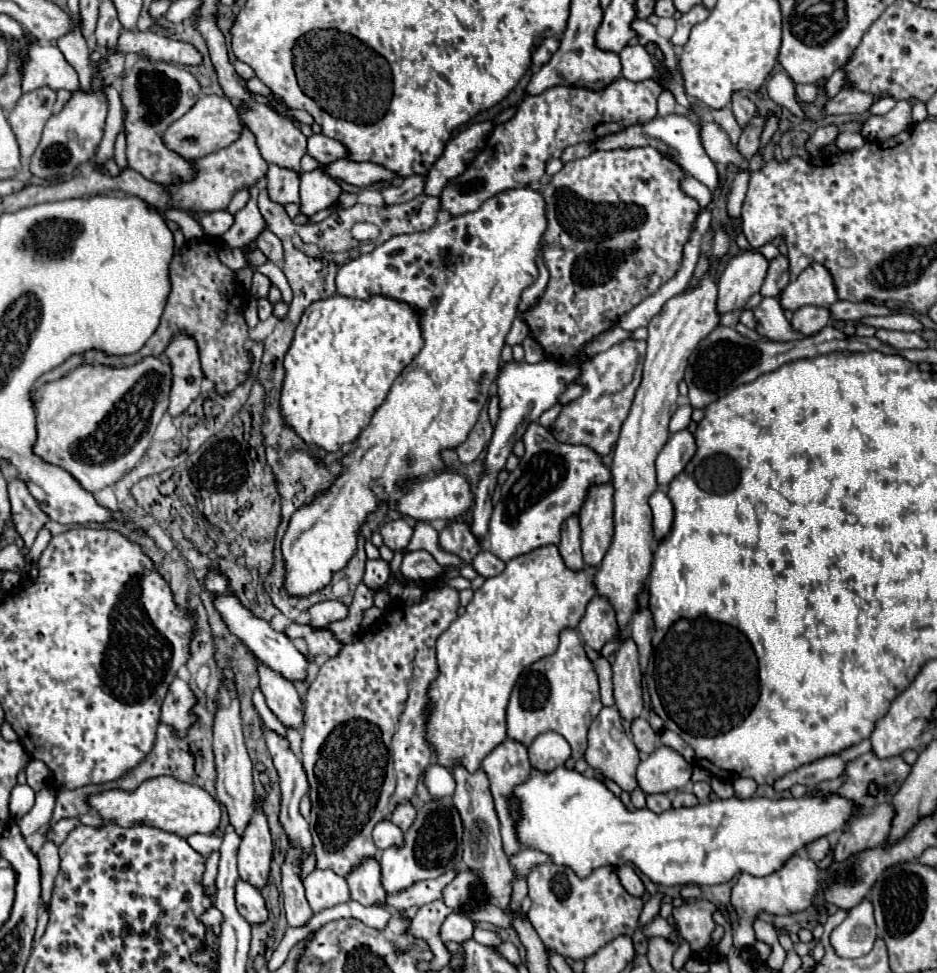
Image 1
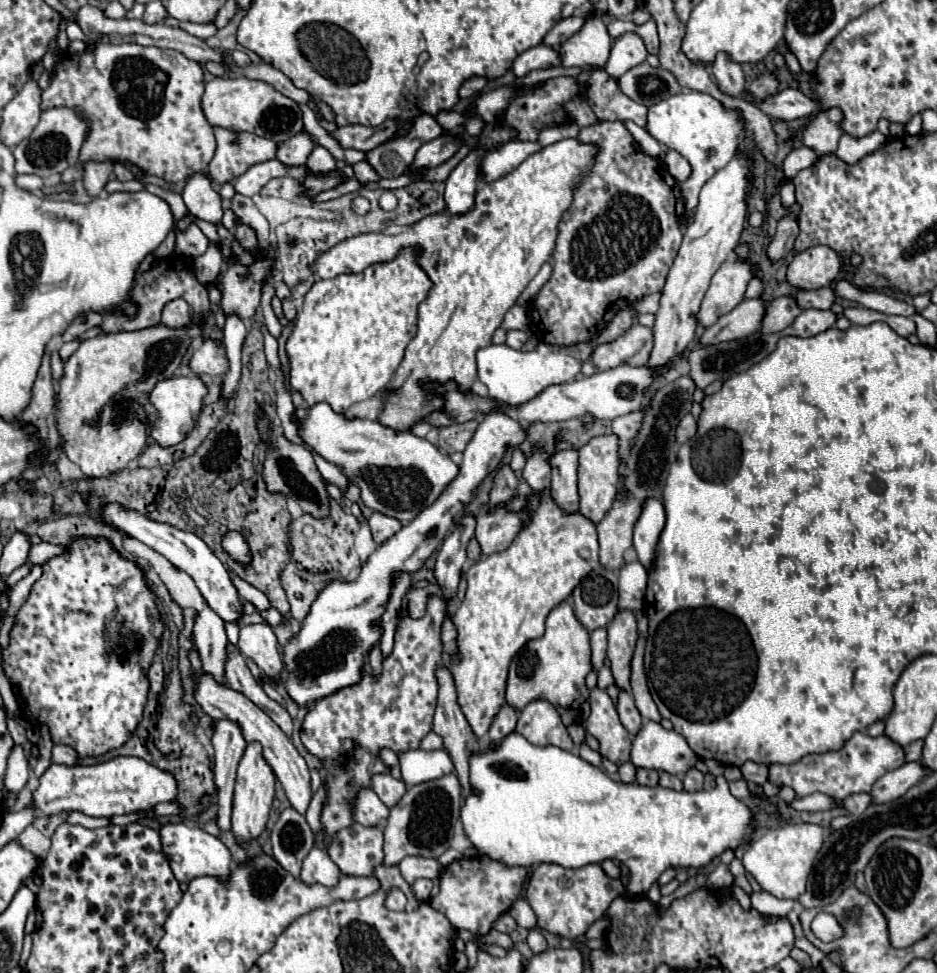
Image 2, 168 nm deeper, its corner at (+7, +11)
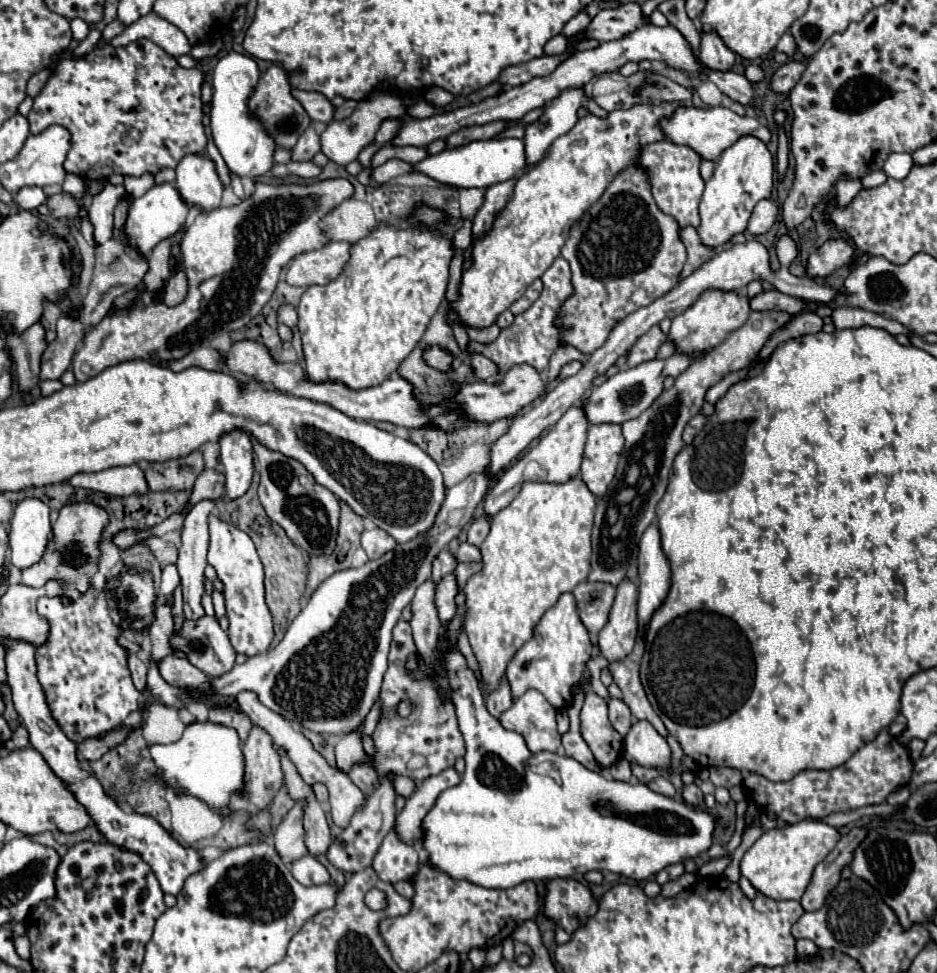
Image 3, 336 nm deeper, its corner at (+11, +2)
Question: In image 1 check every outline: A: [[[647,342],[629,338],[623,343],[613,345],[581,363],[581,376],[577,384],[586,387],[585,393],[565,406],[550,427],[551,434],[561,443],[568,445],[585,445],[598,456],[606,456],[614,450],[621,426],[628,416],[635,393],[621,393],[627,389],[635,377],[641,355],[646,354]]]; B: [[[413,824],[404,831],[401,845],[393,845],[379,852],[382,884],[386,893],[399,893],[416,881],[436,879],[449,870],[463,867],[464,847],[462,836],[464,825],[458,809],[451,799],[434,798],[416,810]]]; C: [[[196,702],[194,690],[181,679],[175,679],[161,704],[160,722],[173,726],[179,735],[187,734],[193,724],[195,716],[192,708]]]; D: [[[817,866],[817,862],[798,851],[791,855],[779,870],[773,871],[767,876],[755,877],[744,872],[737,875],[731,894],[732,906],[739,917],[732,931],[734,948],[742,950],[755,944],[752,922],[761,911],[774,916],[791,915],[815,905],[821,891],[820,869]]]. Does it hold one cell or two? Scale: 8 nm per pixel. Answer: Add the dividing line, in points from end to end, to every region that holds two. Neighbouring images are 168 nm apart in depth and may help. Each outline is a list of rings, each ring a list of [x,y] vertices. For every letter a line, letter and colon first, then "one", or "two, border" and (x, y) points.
A: one
B: one
C: one
D: one

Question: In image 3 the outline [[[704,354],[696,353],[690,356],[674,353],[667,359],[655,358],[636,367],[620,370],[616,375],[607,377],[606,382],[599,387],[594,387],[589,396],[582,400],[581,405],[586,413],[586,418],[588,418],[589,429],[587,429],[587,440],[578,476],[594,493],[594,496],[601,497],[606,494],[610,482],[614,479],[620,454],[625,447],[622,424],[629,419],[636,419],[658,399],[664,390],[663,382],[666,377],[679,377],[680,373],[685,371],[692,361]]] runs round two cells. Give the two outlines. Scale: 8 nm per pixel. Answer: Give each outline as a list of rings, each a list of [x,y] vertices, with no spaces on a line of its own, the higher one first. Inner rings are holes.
[[[674,353],[667,359],[651,359],[636,367],[620,370],[612,377],[607,377],[605,383],[602,383],[599,387],[594,387],[589,396],[581,402],[589,424],[614,423],[622,426],[625,421],[636,419],[662,394],[662,390],[664,390],[663,382],[666,377],[679,377],[680,373],[685,371],[692,361],[704,354],[696,353],[690,356]]]
[[[614,423],[589,424],[578,476],[594,496],[606,494],[625,447],[622,427]]]

